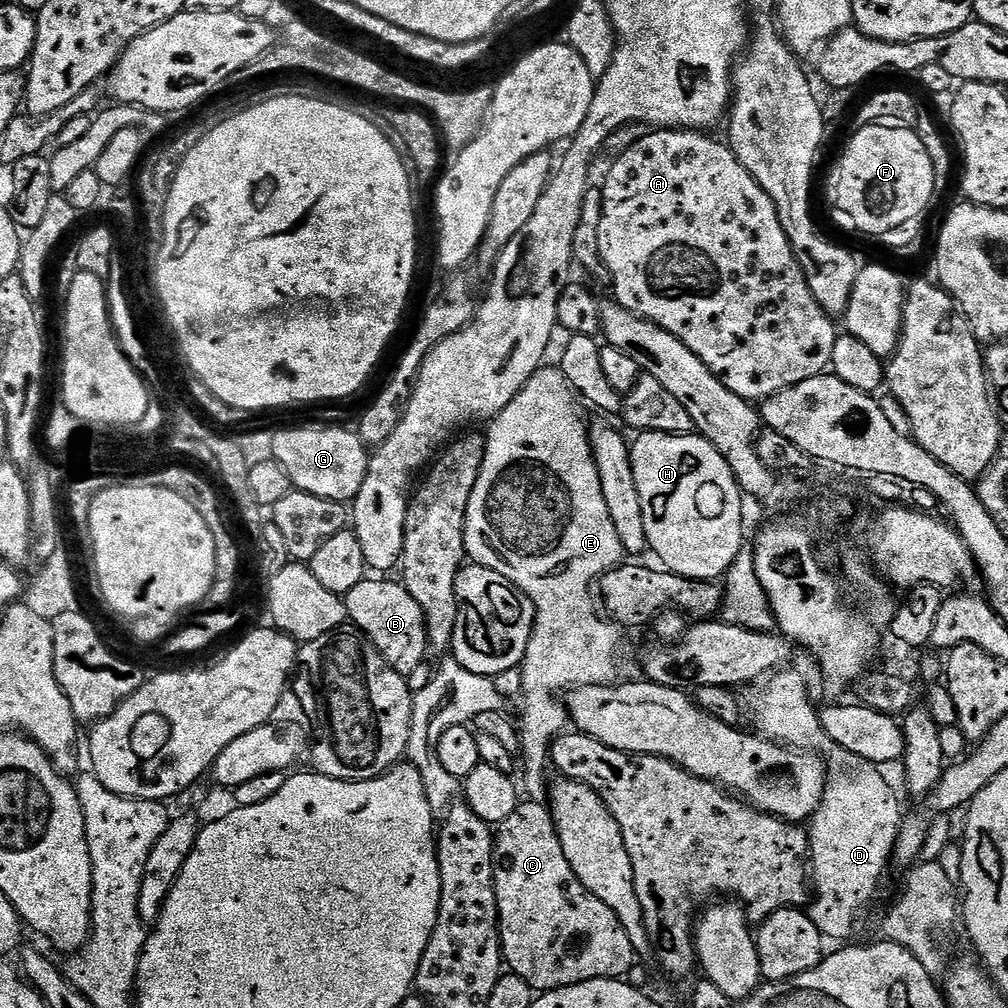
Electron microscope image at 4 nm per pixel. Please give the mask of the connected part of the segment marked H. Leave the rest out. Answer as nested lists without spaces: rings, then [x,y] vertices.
[[[641,432],[630,444],[630,455],[634,466],[634,482],[638,485],[638,499],[642,501],[642,519],[646,522],[646,538],[651,555],[656,555],[661,560],[663,567],[676,576],[687,580],[707,580],[709,582],[719,581],[730,570],[734,558],[738,558],[740,549],[745,547],[744,540],[744,500],[740,490],[740,484],[734,478],[726,458],[718,454],[718,450],[705,436],[689,434],[686,436],[671,436],[661,432]]]

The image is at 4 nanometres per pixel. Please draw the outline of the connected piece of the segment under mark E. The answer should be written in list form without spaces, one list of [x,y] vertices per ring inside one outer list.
[[[509,408],[502,410],[496,415],[495,420],[487,425],[486,431],[486,458],[482,462],[482,470],[478,474],[478,482],[474,482],[474,494],[470,494],[470,502],[466,510],[466,556],[473,564],[480,564],[484,568],[494,570],[502,574],[511,584],[515,584],[521,592],[530,598],[530,602],[536,611],[536,621],[530,634],[530,642],[526,646],[522,671],[519,673],[520,684],[524,687],[524,713],[518,716],[520,730],[519,755],[524,756],[524,784],[522,780],[522,792],[531,803],[543,804],[550,796],[550,757],[552,744],[556,737],[561,735],[569,727],[570,717],[568,709],[563,703],[556,701],[556,695],[567,694],[574,688],[584,686],[602,686],[603,684],[615,684],[621,679],[620,667],[624,664],[624,636],[620,625],[613,624],[598,611],[597,601],[594,599],[594,582],[608,573],[611,568],[619,568],[625,559],[626,553],[622,542],[618,542],[618,534],[614,530],[614,521],[610,518],[610,509],[606,506],[606,498],[602,498],[602,482],[598,474],[596,459],[592,453],[592,441],[590,428],[586,423],[582,412],[572,412],[572,408]]]

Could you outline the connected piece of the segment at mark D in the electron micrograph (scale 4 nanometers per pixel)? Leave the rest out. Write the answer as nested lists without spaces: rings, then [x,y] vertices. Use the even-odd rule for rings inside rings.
[[[777,671],[767,681],[768,697],[761,702],[760,708],[753,710],[751,727],[764,739],[772,740],[775,744],[783,744],[785,748],[819,754],[826,765],[824,797],[820,808],[812,815],[806,828],[810,853],[810,880],[814,885],[810,915],[814,926],[818,926],[818,930],[825,938],[829,941],[844,942],[847,941],[844,939],[855,930],[860,915],[868,908],[868,903],[875,898],[876,891],[880,888],[880,879],[883,878],[888,863],[890,865],[893,863],[902,819],[900,800],[877,765],[871,764],[866,758],[858,758],[850,754],[850,750],[842,750],[842,746],[838,746],[828,737],[826,730],[822,730],[817,705],[812,705],[812,700],[808,697],[803,674],[788,671]]]

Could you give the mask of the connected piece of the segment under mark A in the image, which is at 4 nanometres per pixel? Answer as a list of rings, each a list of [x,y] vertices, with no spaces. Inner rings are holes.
[[[652,130],[642,138],[642,142],[634,142],[630,150],[611,161],[612,169],[602,183],[604,201],[602,222],[598,226],[598,250],[608,271],[610,285],[616,291],[615,303],[690,346],[690,350],[694,350],[694,354],[698,354],[698,358],[702,358],[708,369],[730,390],[734,390],[734,394],[749,402],[763,402],[790,386],[798,386],[798,382],[806,382],[806,378],[822,376],[829,371],[838,335],[837,321],[828,316],[826,310],[818,306],[814,294],[810,294],[810,286],[802,266],[796,260],[792,244],[786,238],[786,230],[782,230],[782,222],[770,194],[758,186],[750,170],[738,162],[723,139],[711,140],[708,136],[711,135],[700,130]]]

